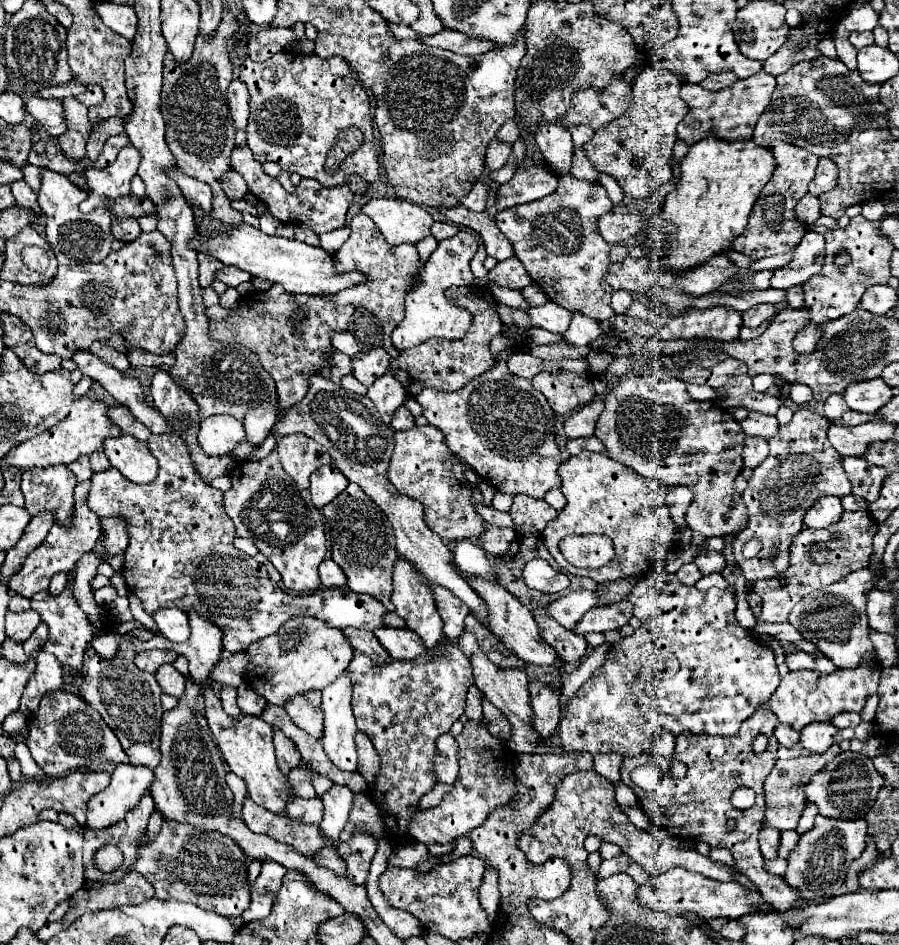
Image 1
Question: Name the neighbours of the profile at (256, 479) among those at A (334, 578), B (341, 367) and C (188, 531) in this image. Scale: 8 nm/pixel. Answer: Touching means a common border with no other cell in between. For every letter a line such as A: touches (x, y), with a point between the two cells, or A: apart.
A: touches (318, 573)
B: apart
C: touches (227, 515)

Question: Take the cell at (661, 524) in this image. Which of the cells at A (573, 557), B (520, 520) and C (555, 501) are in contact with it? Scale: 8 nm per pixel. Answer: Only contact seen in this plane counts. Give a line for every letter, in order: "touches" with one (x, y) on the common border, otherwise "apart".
A: touches (586, 534)
B: touches (547, 523)
C: touches (563, 497)

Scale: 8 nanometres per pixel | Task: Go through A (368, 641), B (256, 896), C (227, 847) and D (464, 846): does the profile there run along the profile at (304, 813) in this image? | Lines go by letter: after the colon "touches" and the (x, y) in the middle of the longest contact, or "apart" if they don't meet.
A: apart
B: apart
C: apart
D: apart

